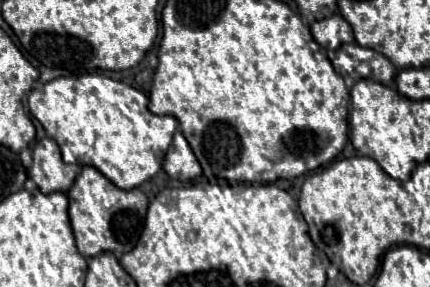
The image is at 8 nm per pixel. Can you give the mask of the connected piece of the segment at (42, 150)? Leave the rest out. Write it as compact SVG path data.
M43 138L35 142L33 146L33 166L29 168L29 178L39 186L43 194L51 192L67 192L77 174L81 172L81 166L77 164L65 164L61 160L61 150L57 142L51 138Z

